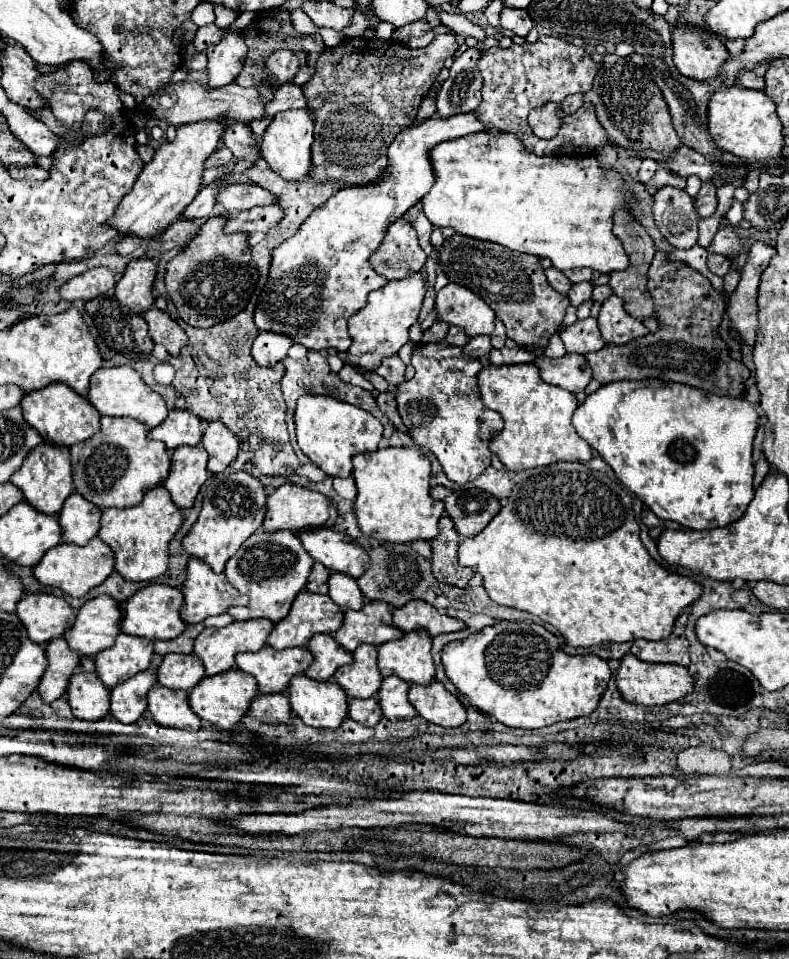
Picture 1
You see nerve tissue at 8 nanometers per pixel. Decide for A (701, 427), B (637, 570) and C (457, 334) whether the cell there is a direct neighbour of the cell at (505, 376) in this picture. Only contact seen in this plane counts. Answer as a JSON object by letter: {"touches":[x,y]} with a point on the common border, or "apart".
{"A":{"touches":[578,432]},"B":{"touches":[563,460]},"C":"apart"}

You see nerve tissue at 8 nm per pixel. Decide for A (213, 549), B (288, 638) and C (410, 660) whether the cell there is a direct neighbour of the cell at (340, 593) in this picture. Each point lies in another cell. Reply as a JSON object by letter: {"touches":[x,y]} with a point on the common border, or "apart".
{"A":"apart","B":{"touches":[335,603]},"C":"apart"}

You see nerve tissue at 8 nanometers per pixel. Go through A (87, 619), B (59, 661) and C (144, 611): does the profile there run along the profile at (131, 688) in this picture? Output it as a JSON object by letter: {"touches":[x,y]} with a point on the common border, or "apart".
{"A":"apart","B":"apart","C":"apart"}

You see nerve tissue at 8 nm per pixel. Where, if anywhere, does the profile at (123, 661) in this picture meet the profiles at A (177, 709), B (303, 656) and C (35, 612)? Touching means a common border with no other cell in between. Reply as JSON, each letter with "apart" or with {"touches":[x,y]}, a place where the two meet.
{"A":"apart","B":"apart","C":"apart"}

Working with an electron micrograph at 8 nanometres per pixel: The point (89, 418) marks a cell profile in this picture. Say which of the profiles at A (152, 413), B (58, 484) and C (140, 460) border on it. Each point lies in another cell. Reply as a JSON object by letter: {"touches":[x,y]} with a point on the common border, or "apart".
{"A":{"touches":[93,407]},"B":{"touches":[55,445]},"C":{"touches":[90,436]}}

